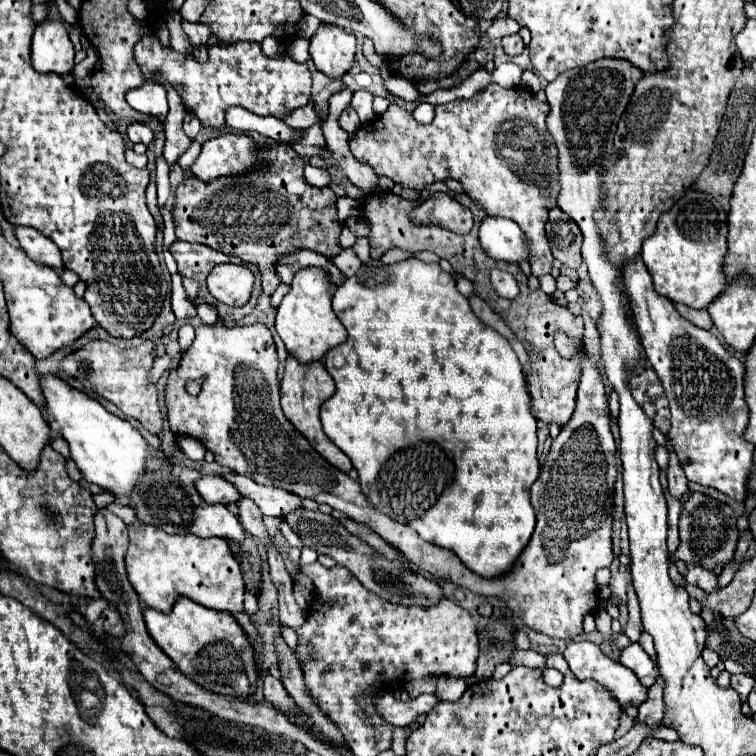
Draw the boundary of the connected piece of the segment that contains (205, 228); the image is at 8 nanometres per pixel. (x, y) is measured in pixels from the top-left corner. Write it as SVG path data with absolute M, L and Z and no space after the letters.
M274 144L274 146L262 146L260 152L266 166L262 166L256 172L224 176L212 182L198 180L194 176L186 178L176 190L172 216L174 216L178 240L204 244L228 256L238 256L248 264L256 264L262 272L264 282L268 282L262 286L264 294L272 296L274 290L280 286L280 284L272 284L278 282L278 274L276 274L278 258L282 254L292 254L302 248L314 250L326 258L338 256L338 252L342 252L338 244L342 224L338 222L338 214L336 214L336 194L330 188L312 188L306 184L302 174L306 162L294 152L294 148L290 148L288 144Z

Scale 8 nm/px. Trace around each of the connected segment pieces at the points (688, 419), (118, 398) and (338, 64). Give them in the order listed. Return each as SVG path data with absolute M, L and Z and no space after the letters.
M640 256L632 264L626 264L624 280L632 316L644 340L642 348L670 400L670 440L686 478L716 488L734 500L746 500L754 446L744 440L744 428L748 424L742 384L744 364L712 332L684 320L668 298L654 292L652 278Z
M92 340L82 350L68 354L62 360L62 370L66 370L74 378L88 380L96 394L100 394L106 400L110 400L112 404L116 404L128 418L142 422L142 426L148 432L158 434L162 430L162 414L158 408L158 390L156 390L156 386L148 384L148 370L154 362L154 358L150 354L152 348L154 348L152 342L140 344L136 348L118 348L104 340Z
M320 24L316 36L310 40L310 56L314 60L316 70L330 78L342 78L354 64L356 56L356 38L352 34L346 34L342 28L332 24Z

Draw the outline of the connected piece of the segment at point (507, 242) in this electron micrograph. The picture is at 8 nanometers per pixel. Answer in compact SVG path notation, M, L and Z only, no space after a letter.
M486 216L480 224L478 238L484 252L494 260L504 260L504 262L528 260L524 234L520 232L520 226L516 226L516 222L508 218Z

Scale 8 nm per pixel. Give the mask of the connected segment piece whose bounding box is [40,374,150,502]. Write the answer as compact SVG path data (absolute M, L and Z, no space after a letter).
M54 374L40 376L40 388L46 400L46 422L70 444L72 460L84 474L84 480L94 482L104 490L112 492L120 502L130 502L130 492L136 482L142 480L146 460L150 456L148 442L140 436L136 428L130 426L130 422L110 414L100 402L72 388Z

